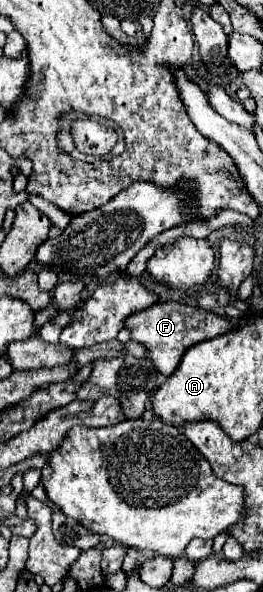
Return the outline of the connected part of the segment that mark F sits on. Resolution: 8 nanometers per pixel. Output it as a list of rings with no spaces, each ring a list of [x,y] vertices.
[[[166,301],[166,303],[156,303],[150,309],[130,315],[130,319],[126,319],[126,327],[130,329],[132,339],[148,347],[148,357],[156,363],[156,369],[162,375],[172,375],[178,363],[182,361],[182,355],[192,345],[232,331],[232,321],[200,307],[190,307],[178,301]]]

